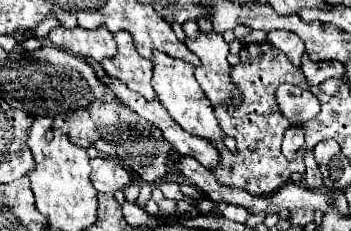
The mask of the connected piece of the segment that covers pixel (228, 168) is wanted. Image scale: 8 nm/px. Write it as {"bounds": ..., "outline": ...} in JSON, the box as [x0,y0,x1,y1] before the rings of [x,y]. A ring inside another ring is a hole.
{"bounds":[212,41,304,195],"outline":[[[268,41],[242,47],[240,63],[232,69],[230,77],[238,87],[242,99],[234,105],[214,107],[222,131],[226,133],[226,137],[232,137],[236,141],[236,153],[232,155],[232,159],[222,161],[222,165],[212,171],[220,185],[238,187],[252,195],[272,195],[284,183],[288,183],[294,173],[304,173],[302,157],[288,161],[280,151],[282,135],[290,123],[280,119],[276,89],[280,83],[292,83],[292,69],[294,67],[286,61],[286,55],[280,49],[272,47]]]}

